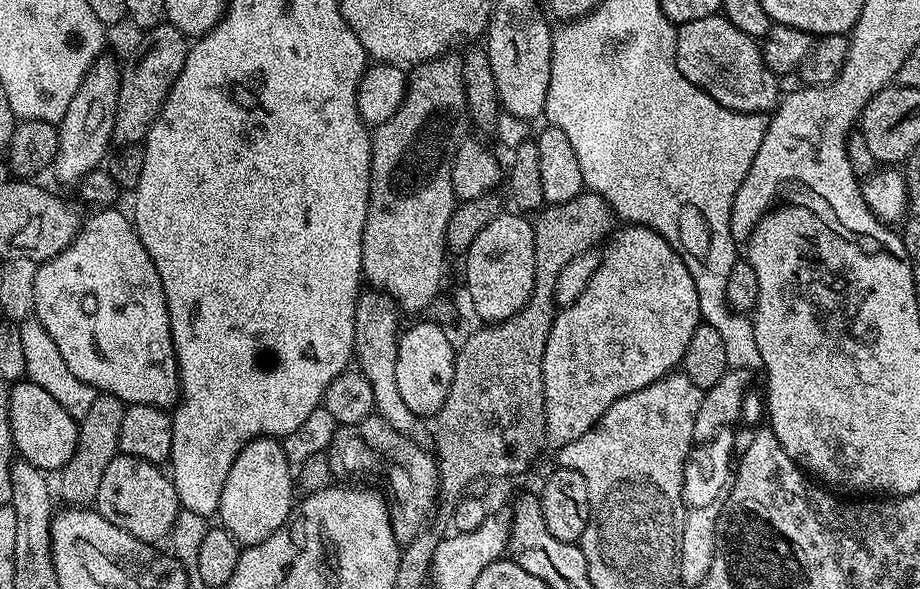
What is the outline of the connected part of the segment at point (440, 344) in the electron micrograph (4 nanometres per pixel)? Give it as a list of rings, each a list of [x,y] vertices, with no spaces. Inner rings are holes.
[[[425,318],[421,324],[412,324],[409,328],[407,325],[400,333],[398,358],[394,366],[398,391],[402,393],[402,402],[406,402],[418,418],[435,418],[446,402],[446,394],[450,394],[450,382],[454,382],[456,348],[444,332],[447,332],[445,325]]]

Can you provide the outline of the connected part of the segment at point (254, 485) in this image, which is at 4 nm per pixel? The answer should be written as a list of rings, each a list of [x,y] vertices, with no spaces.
[[[276,438],[252,440],[238,454],[226,486],[222,486],[219,523],[241,546],[261,544],[274,530],[278,530],[292,513],[294,499],[294,468],[283,453],[281,441]]]

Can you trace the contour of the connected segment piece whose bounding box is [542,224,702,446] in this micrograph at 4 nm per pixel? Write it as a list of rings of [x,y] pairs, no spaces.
[[[628,224],[620,233],[618,232],[607,241],[600,257],[598,270],[594,278],[590,278],[586,290],[582,290],[582,294],[569,308],[560,308],[557,311],[556,320],[550,330],[550,338],[546,342],[546,354],[542,362],[546,426],[548,427],[548,440],[551,443],[554,442],[553,445],[556,446],[574,442],[574,438],[582,438],[582,434],[586,434],[586,430],[593,428],[602,418],[602,414],[606,414],[606,410],[610,410],[610,406],[618,402],[618,398],[642,390],[673,371],[683,361],[686,346],[690,346],[690,338],[694,338],[694,330],[702,323],[698,306],[698,290],[694,290],[694,278],[690,278],[690,270],[686,270],[686,262],[682,262],[680,255],[672,249],[672,244],[666,242],[666,238],[662,238],[662,234],[658,234],[655,228],[646,228],[643,224]]]

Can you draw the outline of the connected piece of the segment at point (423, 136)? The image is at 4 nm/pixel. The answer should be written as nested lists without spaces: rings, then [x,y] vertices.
[[[441,54],[432,60],[423,60],[421,64],[415,65],[407,73],[408,93],[404,95],[402,106],[397,110],[385,124],[375,125],[372,137],[372,161],[370,162],[370,198],[368,199],[368,209],[366,210],[366,226],[362,234],[362,266],[364,267],[362,276],[368,280],[373,289],[385,292],[388,297],[396,303],[397,309],[401,313],[420,312],[429,307],[437,299],[436,291],[440,288],[440,275],[444,272],[444,256],[446,257],[446,245],[444,235],[446,226],[450,222],[453,210],[456,209],[457,199],[452,189],[452,159],[456,157],[456,147],[461,140],[465,139],[469,131],[470,121],[468,118],[468,107],[466,106],[466,90],[462,76],[464,61],[459,55]]]

